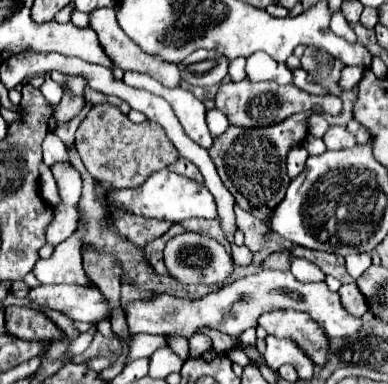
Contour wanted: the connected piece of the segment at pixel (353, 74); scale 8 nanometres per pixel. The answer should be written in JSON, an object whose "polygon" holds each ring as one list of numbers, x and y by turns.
{"polygon":[[346,66,341,72,339,87,342,92,351,90,362,78,363,66]]}

